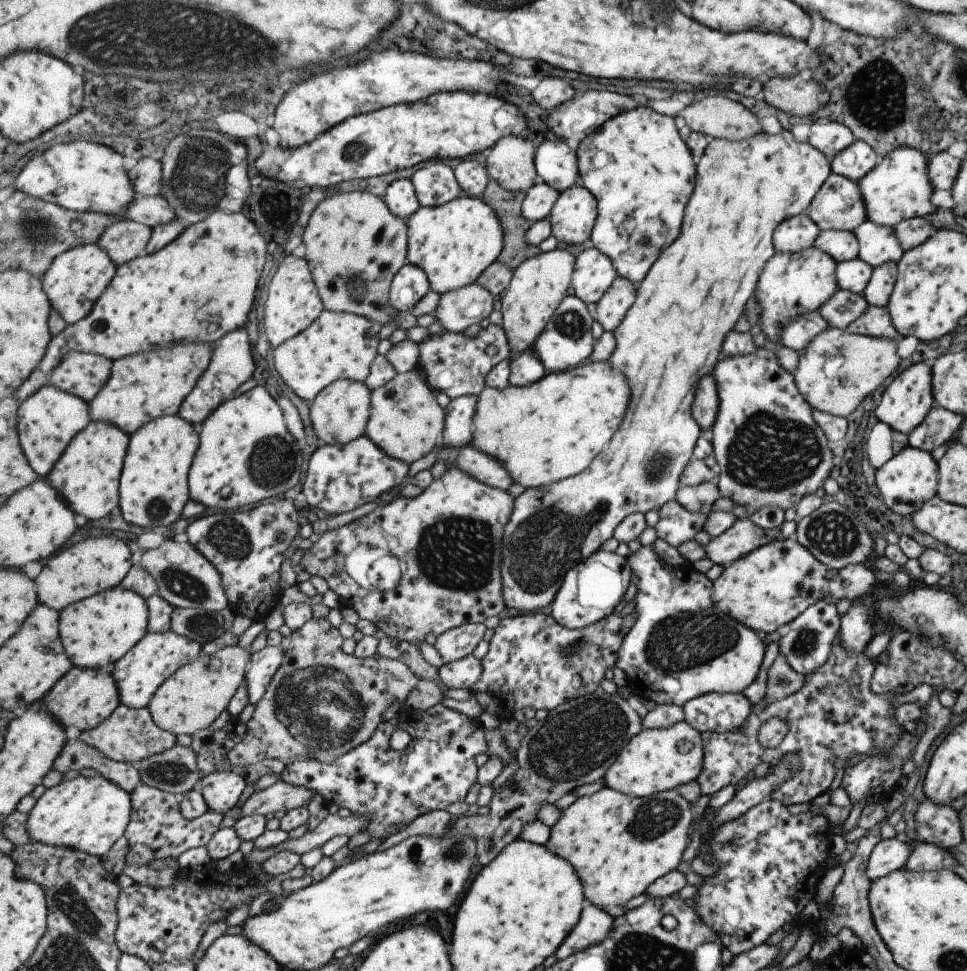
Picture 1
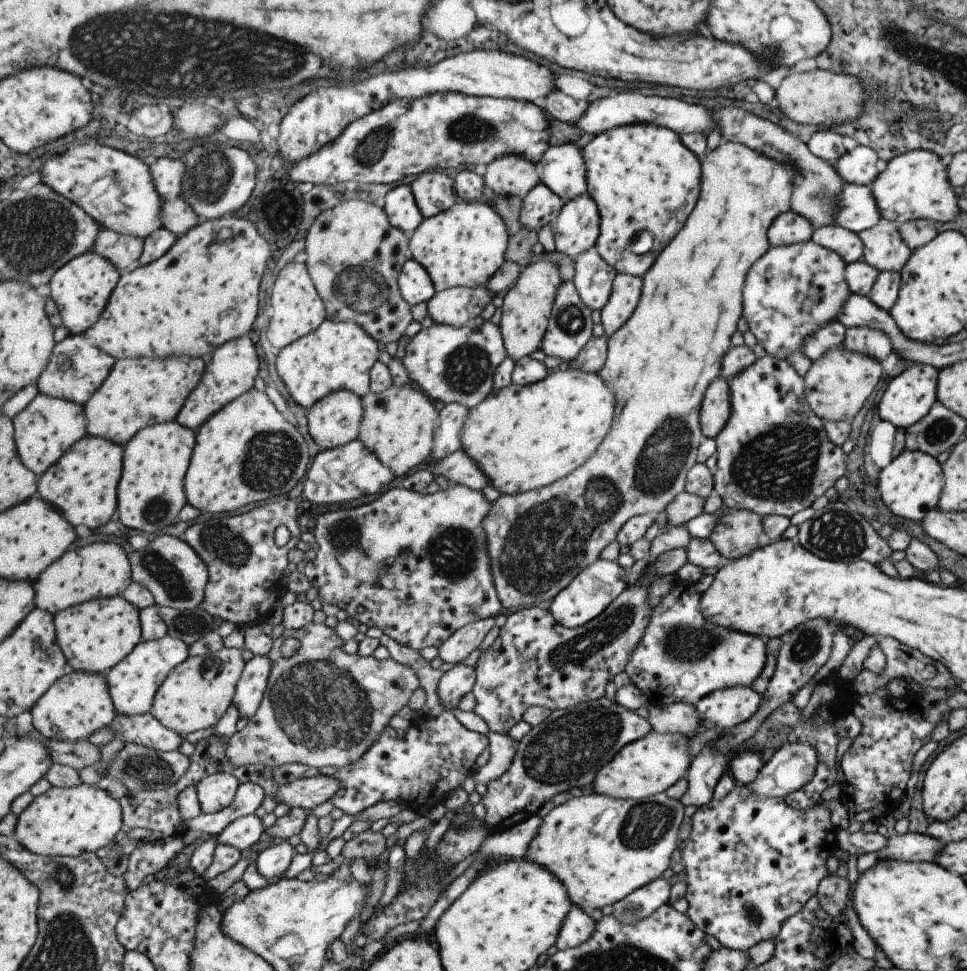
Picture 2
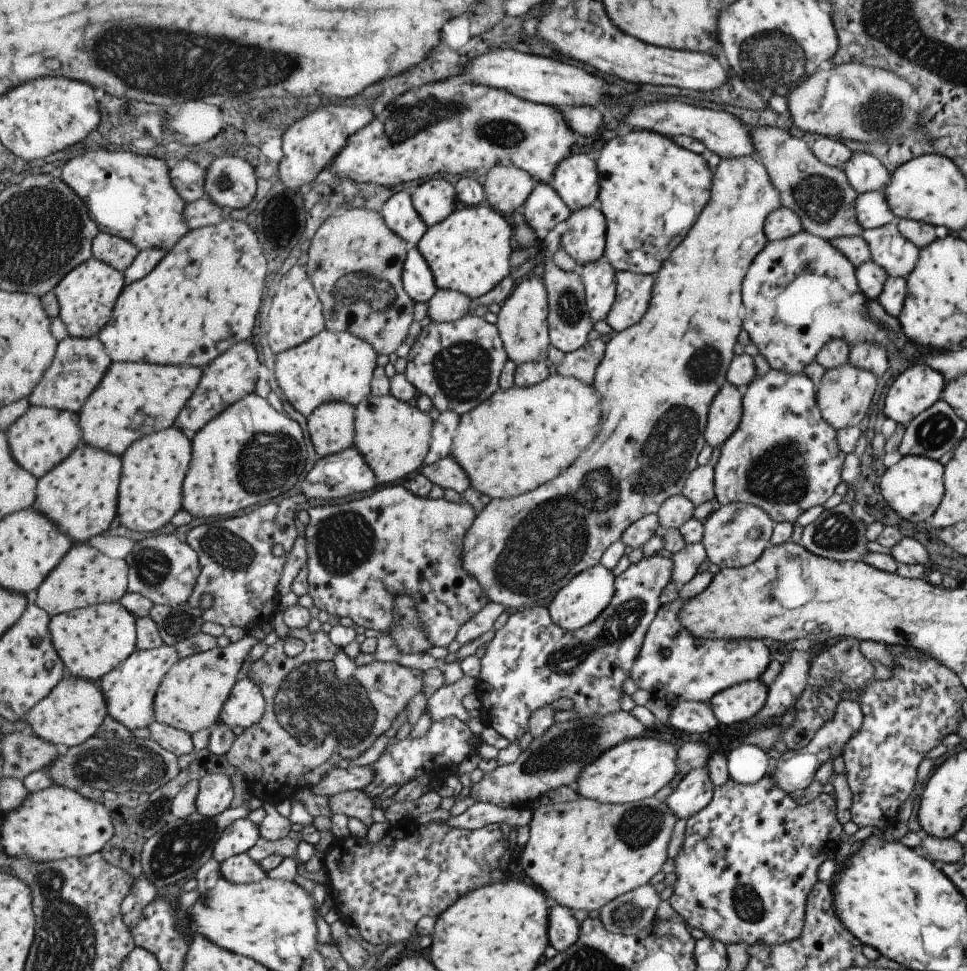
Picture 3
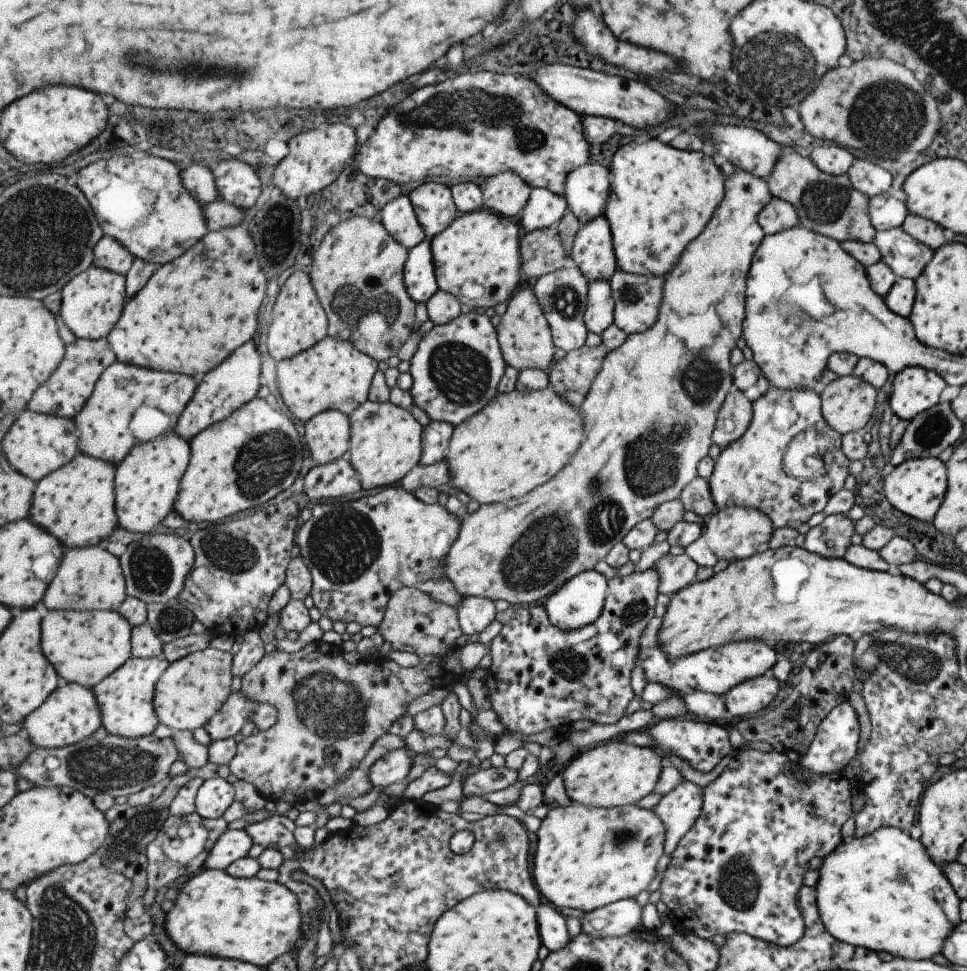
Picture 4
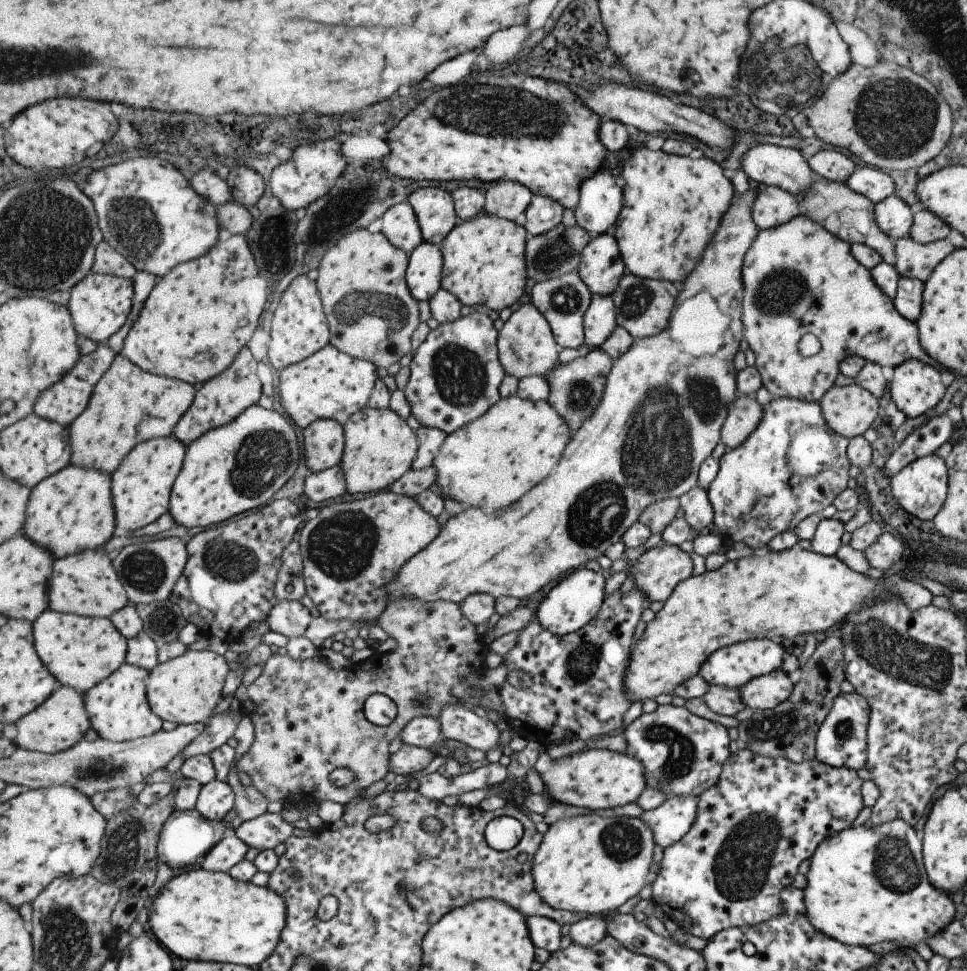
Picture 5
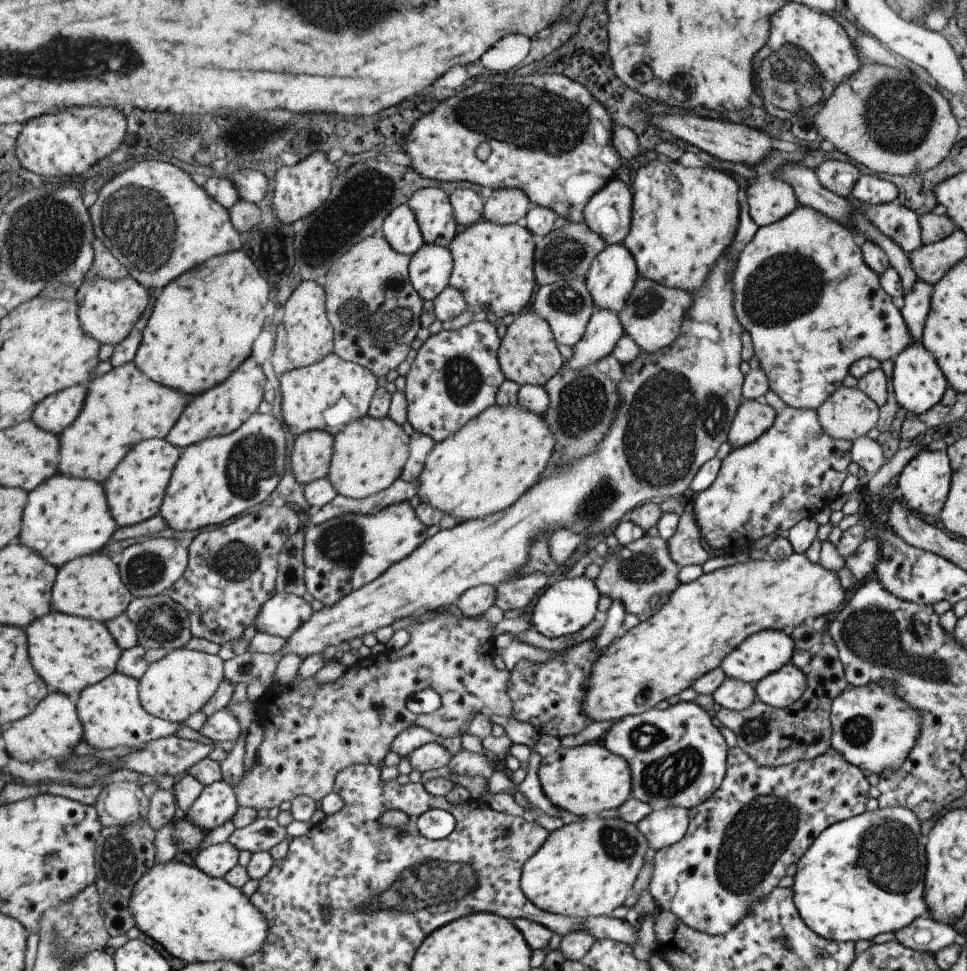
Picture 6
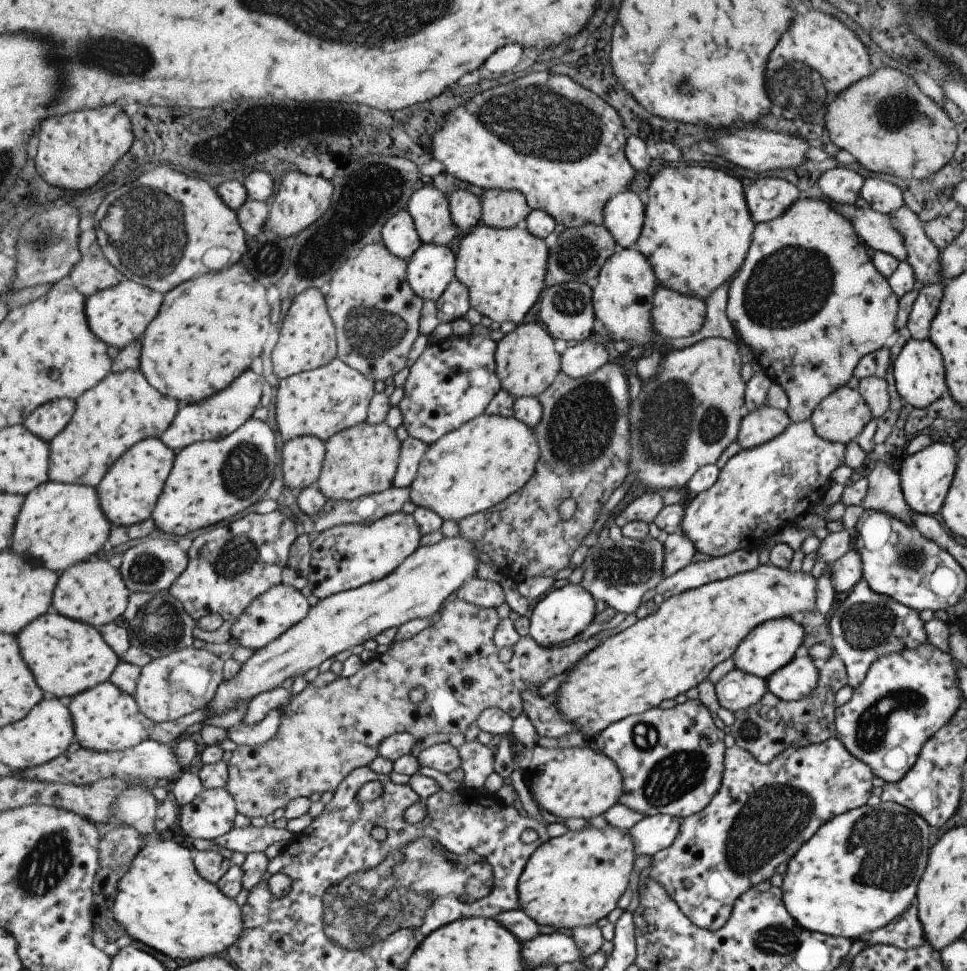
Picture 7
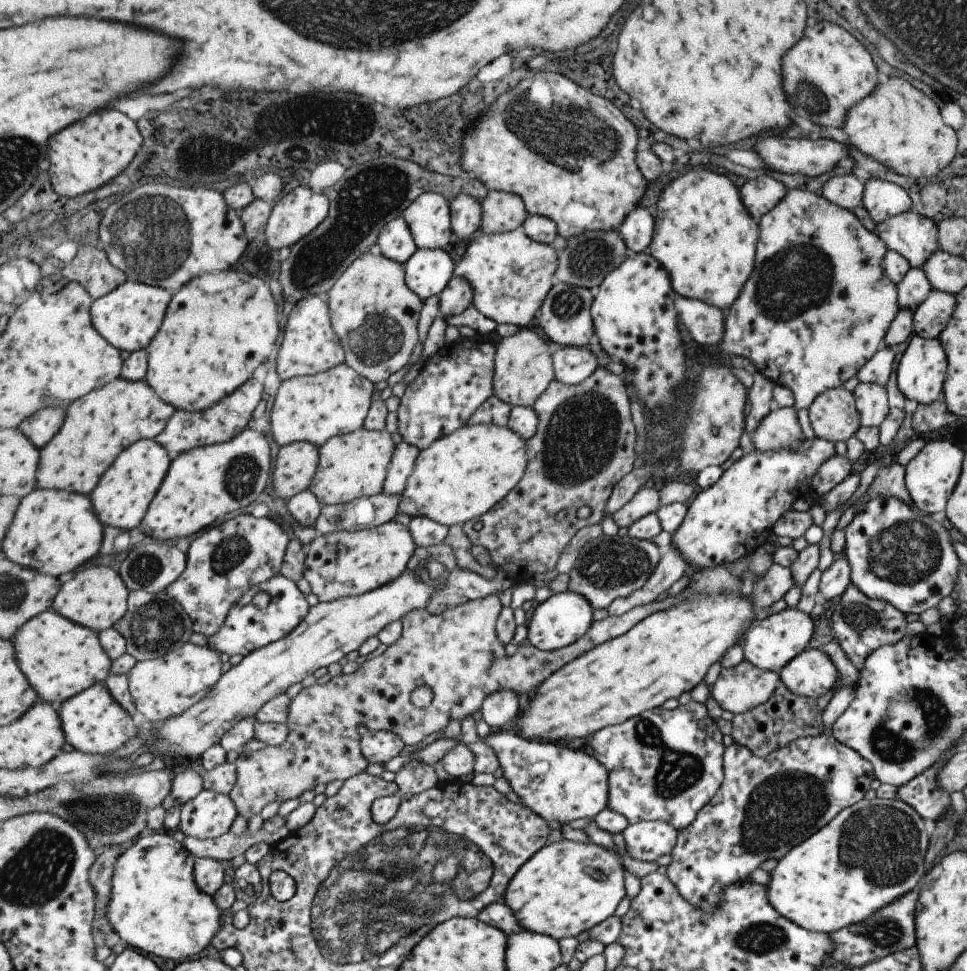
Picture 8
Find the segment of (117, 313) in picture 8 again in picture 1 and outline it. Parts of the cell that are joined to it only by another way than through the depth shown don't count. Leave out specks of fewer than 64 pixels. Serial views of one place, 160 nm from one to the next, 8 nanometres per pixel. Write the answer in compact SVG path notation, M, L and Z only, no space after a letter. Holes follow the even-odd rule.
M99 244L83 245L60 254L43 275L45 292L69 325L83 320L96 306L96 302L115 278L118 266Z

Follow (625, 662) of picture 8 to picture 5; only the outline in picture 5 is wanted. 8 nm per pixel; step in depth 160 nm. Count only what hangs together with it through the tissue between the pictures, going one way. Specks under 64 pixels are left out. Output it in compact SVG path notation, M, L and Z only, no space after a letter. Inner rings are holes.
M799 544L791 546L788 550L783 550L782 552L772 552L772 551L758 551L753 553L751 556L745 556L745 558L739 558L738 560L733 560L731 562L726 561L720 568L713 570L712 572L703 572L699 576L689 576L685 578L682 582L679 582L671 595L667 600L663 602L663 608L659 610L656 614L656 619L647 624L644 633L641 635L640 639L634 644L632 651L632 661L629 664L627 675L624 679L625 692L629 692L629 698L633 702L642 702L643 700L653 700L657 698L660 694L667 694L677 686L681 684L683 680L691 678L691 676L696 676L700 673L701 664L704 663L713 652L719 650L719 648L724 648L730 646L731 644L736 644L739 642L744 642L745 640L752 639L767 639L767 640L778 640L778 638L792 639L795 636L803 636L806 634L815 634L821 637L821 634L831 626L837 626L837 624L842 624L847 620L847 616L851 616L853 612L865 608L865 606L871 606L875 602L885 602L889 598L895 598L895 600L901 600L905 604L905 608L909 608L909 612L917 612L925 606L929 606L932 600L932 595L929 590L926 590L920 584L916 584L912 581L907 581L901 577L891 577L883 580L882 582L875 582L872 578L869 578L863 574L858 574L850 570L839 558L833 556L823 556L821 553L813 553L812 551L803 550L800 548Z

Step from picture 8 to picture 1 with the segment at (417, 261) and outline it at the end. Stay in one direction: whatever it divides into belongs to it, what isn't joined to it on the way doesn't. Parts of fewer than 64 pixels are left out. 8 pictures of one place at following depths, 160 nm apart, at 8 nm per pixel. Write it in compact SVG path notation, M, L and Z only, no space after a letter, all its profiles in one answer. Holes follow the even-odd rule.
M407 263L396 275L390 290L390 299L403 314L411 310L432 291L428 273L420 265Z

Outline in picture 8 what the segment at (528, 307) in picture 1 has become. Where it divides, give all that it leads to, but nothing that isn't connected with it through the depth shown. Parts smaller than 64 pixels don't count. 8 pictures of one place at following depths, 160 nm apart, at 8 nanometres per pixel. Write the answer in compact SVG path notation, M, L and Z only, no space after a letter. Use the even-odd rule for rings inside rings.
M522 329L498 344L495 386L497 396L513 407L534 407L556 378L556 368L549 344L535 332Z

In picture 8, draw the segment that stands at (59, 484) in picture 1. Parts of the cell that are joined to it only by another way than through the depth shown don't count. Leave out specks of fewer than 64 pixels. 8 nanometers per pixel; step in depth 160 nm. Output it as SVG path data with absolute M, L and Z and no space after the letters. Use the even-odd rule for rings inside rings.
M63 489L32 492L21 501L21 512L9 528L5 554L24 567L57 577L91 562L102 549L105 526L97 516L91 496Z

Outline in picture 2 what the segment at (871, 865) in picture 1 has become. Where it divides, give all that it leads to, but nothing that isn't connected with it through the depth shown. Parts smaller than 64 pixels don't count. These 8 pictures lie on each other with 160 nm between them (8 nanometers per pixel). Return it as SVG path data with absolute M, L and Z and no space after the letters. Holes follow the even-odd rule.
M904 833L902 835L891 834L886 839L887 844L877 853L876 859L895 859L898 861L933 861L934 858L938 855L938 852L945 846L941 841L938 841L936 838L931 838L927 834L919 833Z

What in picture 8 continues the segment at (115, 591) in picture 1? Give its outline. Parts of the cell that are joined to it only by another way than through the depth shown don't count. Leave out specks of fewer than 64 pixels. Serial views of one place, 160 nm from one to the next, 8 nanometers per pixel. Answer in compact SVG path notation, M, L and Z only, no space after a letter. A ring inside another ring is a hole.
M52 608L29 620L14 636L17 660L41 700L60 707L66 700L110 676L112 658L105 652L100 633L77 624Z

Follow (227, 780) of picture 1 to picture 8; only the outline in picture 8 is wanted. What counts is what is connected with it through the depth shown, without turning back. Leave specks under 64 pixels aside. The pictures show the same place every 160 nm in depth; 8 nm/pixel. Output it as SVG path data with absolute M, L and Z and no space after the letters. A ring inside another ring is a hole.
M203 789L195 799L181 805L180 830L187 837L216 839L231 831L240 815L232 796Z

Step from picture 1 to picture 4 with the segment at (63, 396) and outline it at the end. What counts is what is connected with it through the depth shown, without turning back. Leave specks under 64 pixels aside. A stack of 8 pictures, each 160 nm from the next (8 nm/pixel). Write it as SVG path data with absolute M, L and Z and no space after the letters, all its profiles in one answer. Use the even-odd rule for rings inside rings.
M26 409L1 442L9 463L35 482L65 467L80 454L80 436L74 419L35 413Z

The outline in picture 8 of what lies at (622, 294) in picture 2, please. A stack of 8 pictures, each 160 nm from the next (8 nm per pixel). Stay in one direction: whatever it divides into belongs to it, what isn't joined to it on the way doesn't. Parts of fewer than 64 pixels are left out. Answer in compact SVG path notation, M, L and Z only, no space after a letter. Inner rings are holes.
M678 296L677 316L691 334L691 338L703 346L715 346L724 333L725 312L697 299Z

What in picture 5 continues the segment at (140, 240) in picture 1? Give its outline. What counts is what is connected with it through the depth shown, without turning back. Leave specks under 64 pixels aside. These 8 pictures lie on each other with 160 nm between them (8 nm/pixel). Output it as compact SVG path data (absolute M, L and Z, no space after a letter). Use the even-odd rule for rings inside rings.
M105 240L99 242L95 252L92 273L115 275L124 279L133 279L139 272L133 261Z

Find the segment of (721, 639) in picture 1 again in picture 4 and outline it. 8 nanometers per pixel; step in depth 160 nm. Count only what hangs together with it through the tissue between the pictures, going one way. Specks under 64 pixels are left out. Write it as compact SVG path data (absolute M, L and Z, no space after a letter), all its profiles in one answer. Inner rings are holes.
M653 618L648 628L645 628L641 640L639 664L644 670L646 682L661 684L670 689L673 695L681 698L691 692L703 692L721 697L733 686L745 680L768 674L778 658L776 652L761 640L749 640L726 643L721 647L707 648L673 660L660 642L662 624L661 618Z

